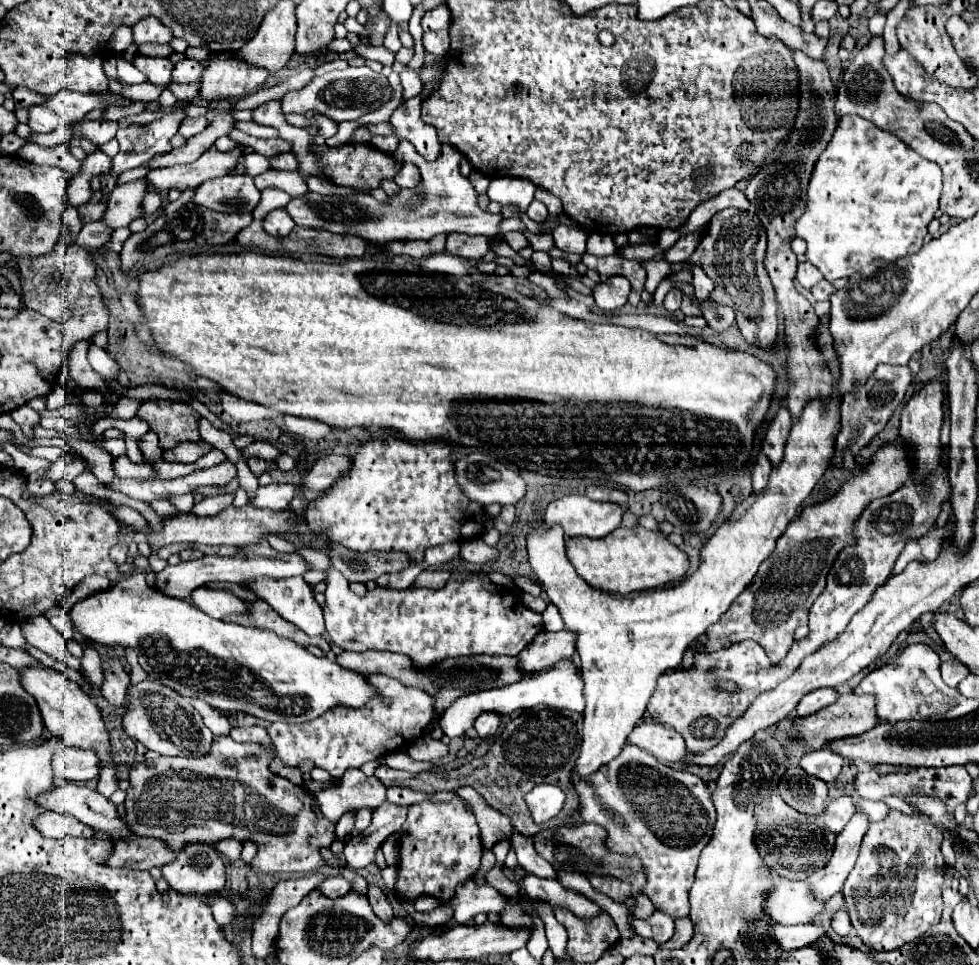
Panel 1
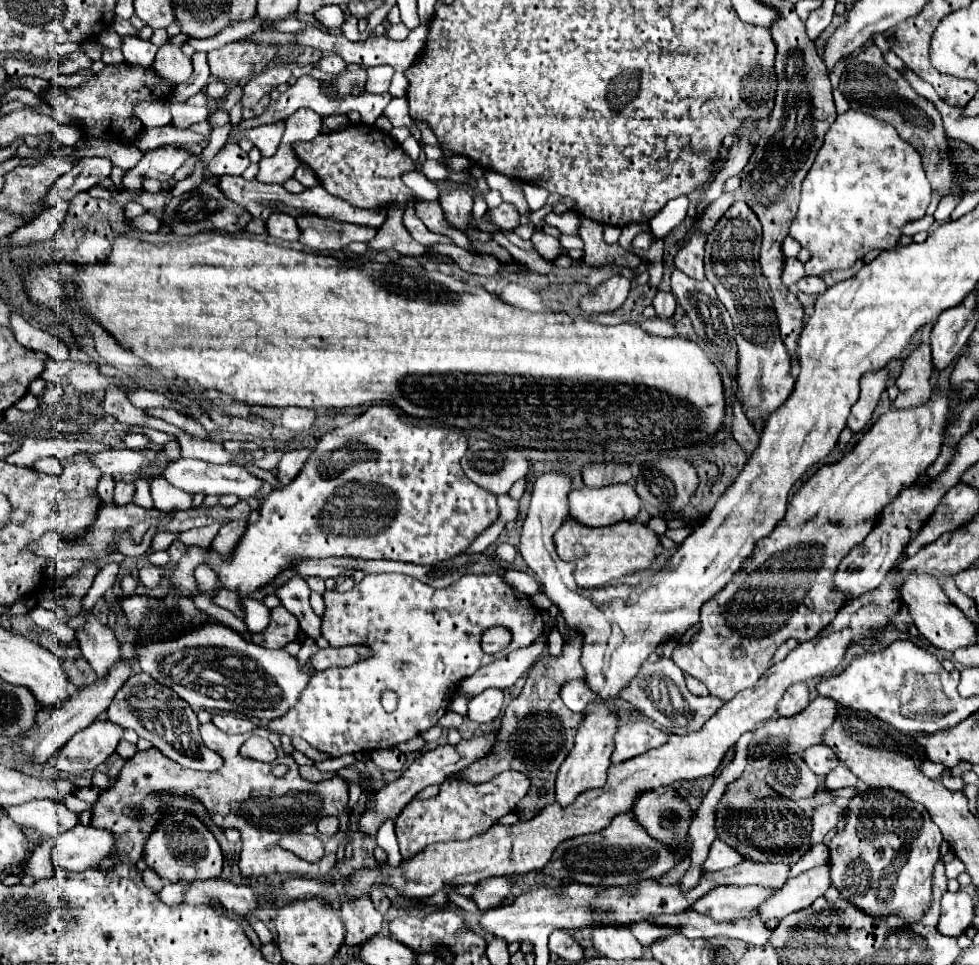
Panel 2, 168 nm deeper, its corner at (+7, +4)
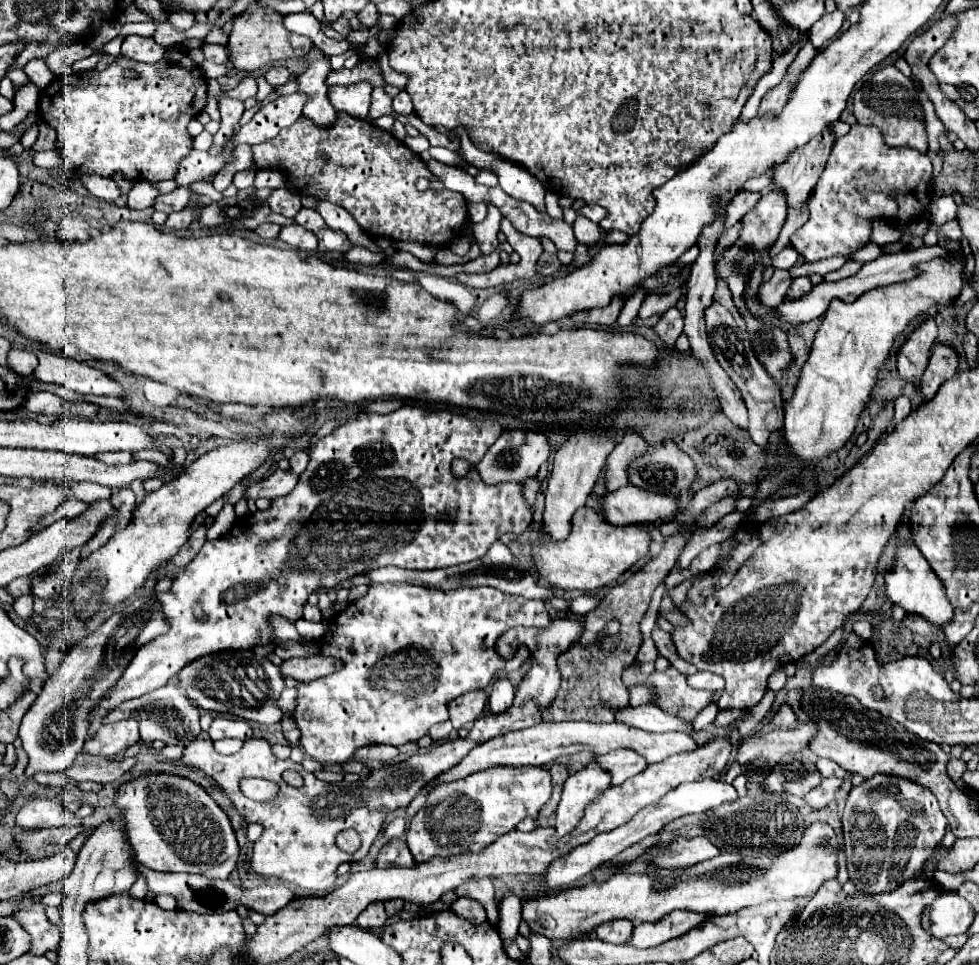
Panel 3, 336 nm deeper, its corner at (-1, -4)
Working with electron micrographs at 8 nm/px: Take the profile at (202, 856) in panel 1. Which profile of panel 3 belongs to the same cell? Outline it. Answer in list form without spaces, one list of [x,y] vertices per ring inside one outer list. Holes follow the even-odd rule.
[[[168,772],[140,774],[118,786],[114,804],[122,812],[132,852],[146,868],[206,874],[218,880],[226,880],[236,868],[238,842],[226,812],[190,778]]]

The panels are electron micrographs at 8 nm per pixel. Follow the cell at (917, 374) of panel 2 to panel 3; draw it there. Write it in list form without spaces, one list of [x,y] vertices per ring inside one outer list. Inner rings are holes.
[[[928,316],[900,346],[896,358],[898,358],[898,374],[912,382],[918,384],[918,380],[922,378],[926,364],[928,364],[928,352],[930,346],[936,340],[936,324],[934,320]]]

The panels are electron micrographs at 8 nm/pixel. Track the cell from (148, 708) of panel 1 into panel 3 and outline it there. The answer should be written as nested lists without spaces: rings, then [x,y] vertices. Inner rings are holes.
[[[166,684],[158,690],[144,694],[140,698],[134,698],[130,702],[122,702],[122,706],[116,706],[114,710],[110,710],[110,714],[106,714],[106,718],[102,718],[102,724],[120,722],[128,716],[134,716],[140,722],[140,736],[142,736],[142,740],[148,740],[148,742],[162,740],[166,744],[184,744],[184,742],[192,740],[194,734],[200,732],[198,708],[174,684]]]

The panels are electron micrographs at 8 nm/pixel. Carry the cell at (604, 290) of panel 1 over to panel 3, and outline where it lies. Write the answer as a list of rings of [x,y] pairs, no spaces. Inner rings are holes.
[[[612,298],[612,302],[606,308],[594,308],[586,312],[584,324],[602,324],[602,326],[612,326],[624,306],[622,298]]]

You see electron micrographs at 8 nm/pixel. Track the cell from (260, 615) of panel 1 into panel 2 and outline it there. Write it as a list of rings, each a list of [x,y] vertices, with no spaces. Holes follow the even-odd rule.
[[[276,606],[270,610],[268,628],[262,634],[250,632],[250,638],[268,648],[284,648],[288,642],[296,640],[300,632],[302,630],[298,626],[298,620],[284,606]]]

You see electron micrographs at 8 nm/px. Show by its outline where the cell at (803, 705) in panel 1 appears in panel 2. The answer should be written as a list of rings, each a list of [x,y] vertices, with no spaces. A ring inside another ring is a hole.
[[[794,684],[786,690],[782,702],[778,704],[778,716],[794,716],[810,704],[810,692],[806,684]]]

